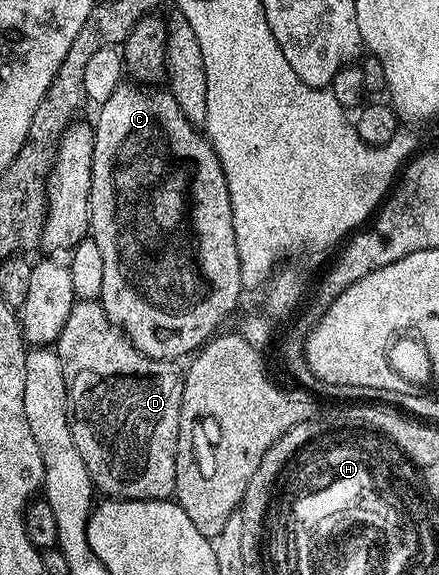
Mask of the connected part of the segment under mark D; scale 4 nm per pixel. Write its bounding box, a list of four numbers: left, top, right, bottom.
[55,299,182,499]

